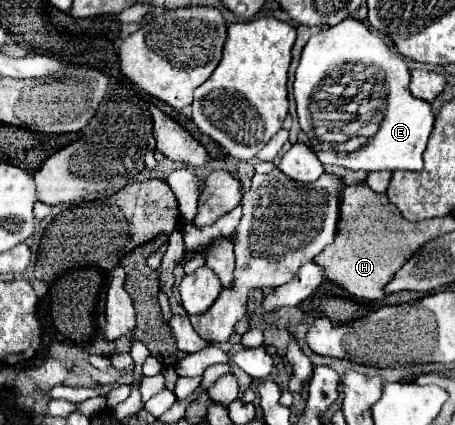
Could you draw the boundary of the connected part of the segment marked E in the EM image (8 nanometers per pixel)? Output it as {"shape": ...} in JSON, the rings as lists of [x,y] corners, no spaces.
{"shape":[[[343,19],[339,25],[329,27],[325,33],[313,35],[309,39],[309,43],[305,45],[303,53],[301,53],[301,61],[295,73],[295,83],[293,83],[293,95],[295,95],[295,103],[297,103],[297,115],[299,115],[299,125],[301,129],[307,133],[309,141],[311,141],[311,149],[319,155],[321,163],[325,165],[339,165],[339,167],[347,167],[347,169],[363,169],[363,171],[421,171],[423,167],[423,153],[427,149],[427,141],[429,135],[433,131],[435,125],[435,113],[431,109],[429,103],[417,99],[411,95],[409,91],[409,67],[403,61],[403,57],[399,53],[393,53],[387,43],[377,37],[375,33],[371,33],[361,21],[357,19]]]}

